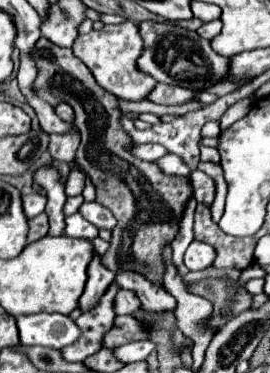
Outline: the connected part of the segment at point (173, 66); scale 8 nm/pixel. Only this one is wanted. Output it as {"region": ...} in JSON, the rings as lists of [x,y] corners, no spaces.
{"region":[[[141,21],[139,33],[143,39],[143,55],[139,55],[137,65],[141,71],[153,75],[159,83],[179,85],[187,89],[209,89],[215,85],[215,79],[223,75],[223,67],[227,67],[227,57],[215,53],[207,39],[199,37],[195,31],[157,21]]]}

